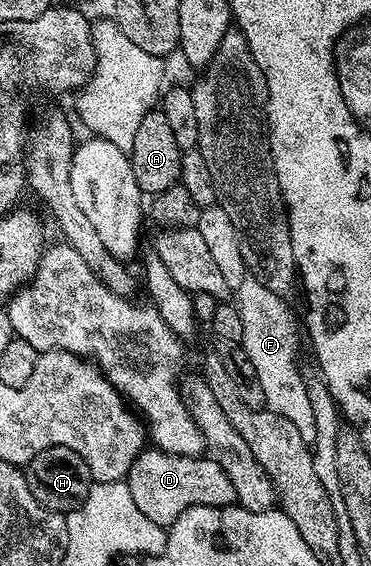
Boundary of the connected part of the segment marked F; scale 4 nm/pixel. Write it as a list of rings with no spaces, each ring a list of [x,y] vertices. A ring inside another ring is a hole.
[[[247,277],[236,288],[236,306],[240,322],[244,324],[244,337],[241,345],[260,377],[260,389],[264,389],[265,408],[282,417],[288,417],[306,443],[313,444],[316,425],[312,417],[312,401],[308,401],[308,389],[298,367],[298,335],[294,332],[294,319],[290,316],[287,300],[277,295],[257,277]],[[238,295],[238,299],[237,299]]]

